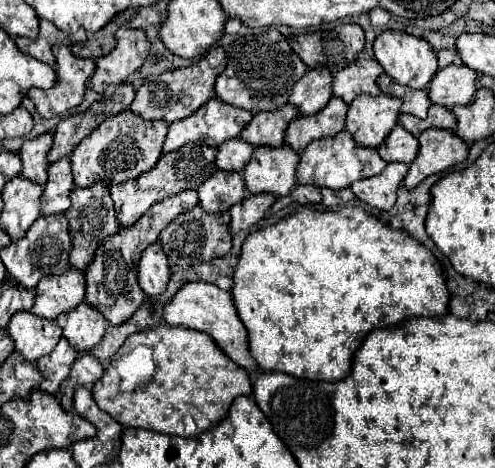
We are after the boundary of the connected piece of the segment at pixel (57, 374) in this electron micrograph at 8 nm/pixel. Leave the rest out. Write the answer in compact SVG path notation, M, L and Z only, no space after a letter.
M61 338L55 350L51 350L47 356L37 360L39 370L45 376L45 382L39 384L39 388L49 394L57 394L59 384L69 376L69 370L75 358L77 358L75 348L71 348L67 338Z

